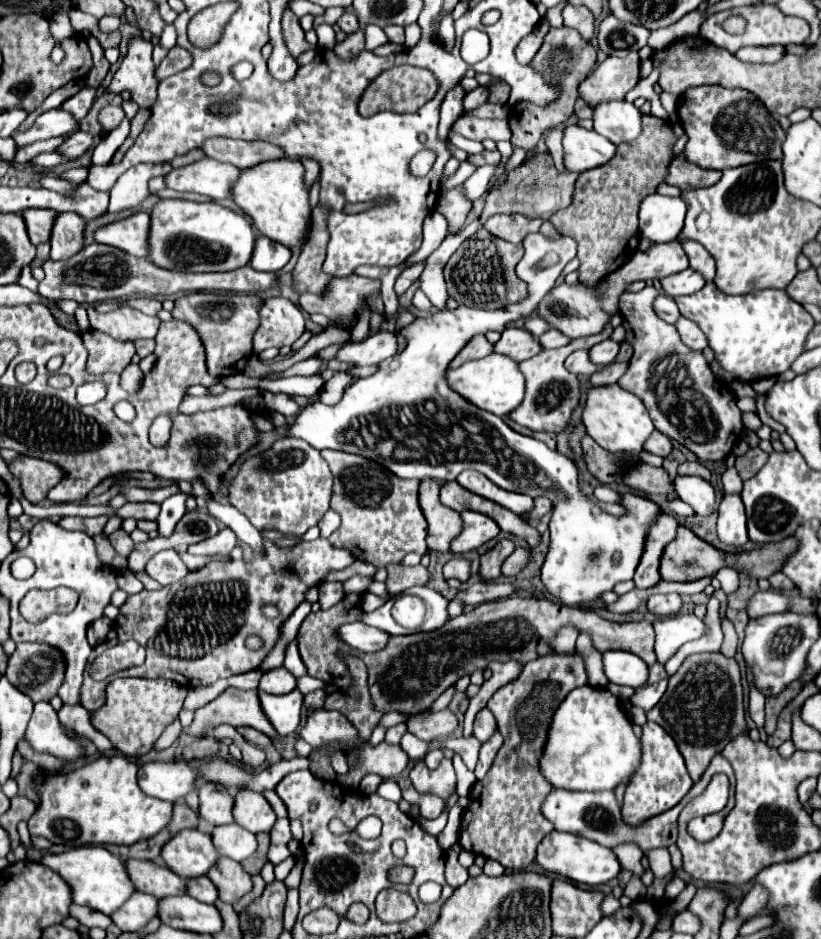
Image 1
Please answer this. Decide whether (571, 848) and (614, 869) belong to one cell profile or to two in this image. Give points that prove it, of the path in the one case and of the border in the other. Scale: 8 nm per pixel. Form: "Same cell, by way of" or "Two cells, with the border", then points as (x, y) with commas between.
Same cell, by way of (602, 862)

